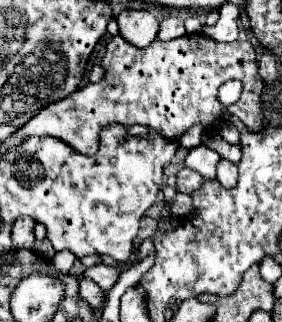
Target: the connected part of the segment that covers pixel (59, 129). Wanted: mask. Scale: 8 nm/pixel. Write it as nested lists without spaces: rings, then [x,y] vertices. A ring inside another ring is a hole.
[[[117,34],[107,42],[107,52],[105,52],[101,66],[107,68],[105,78],[101,82],[87,84],[79,88],[77,92],[73,92],[73,96],[67,96],[65,100],[49,104],[37,116],[33,116],[21,130],[17,130],[17,134],[21,134],[23,138],[43,136],[43,134],[57,136],[65,140],[67,144],[71,144],[81,154],[93,156],[99,148],[99,130],[111,122],[121,122],[125,126],[143,124],[143,126],[157,130],[169,140],[179,138],[185,130],[189,130],[193,124],[199,124],[199,122],[205,124],[205,128],[213,128],[213,122],[223,118],[225,114],[237,116],[253,132],[261,130],[263,114],[261,114],[259,94],[263,90],[263,80],[261,76],[257,76],[257,52],[249,40],[235,40],[229,44],[221,44],[205,34],[187,34],[177,40],[169,40],[169,42],[153,40],[147,48],[135,48],[133,44],[129,44]],[[231,78],[243,82],[243,92],[241,92],[239,102],[231,106],[223,106],[217,98],[217,90],[223,82]]]

